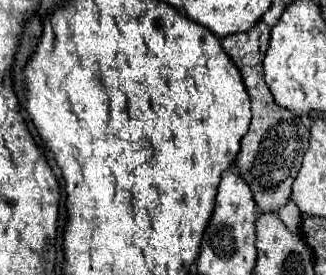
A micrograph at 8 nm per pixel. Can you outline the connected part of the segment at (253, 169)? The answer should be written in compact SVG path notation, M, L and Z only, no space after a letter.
M259 20L247 32L225 36L221 40L221 46L231 56L231 60L235 62L235 66L243 76L245 88L251 98L251 112L253 112L249 132L241 140L241 150L235 160L235 170L247 180L259 210L277 212L283 204L287 204L291 196L291 184L297 178L305 150L309 150L309 128L303 124L299 116L295 116L287 108L281 108L273 100L273 94L265 82L263 58L269 46L269 26L263 20Z

